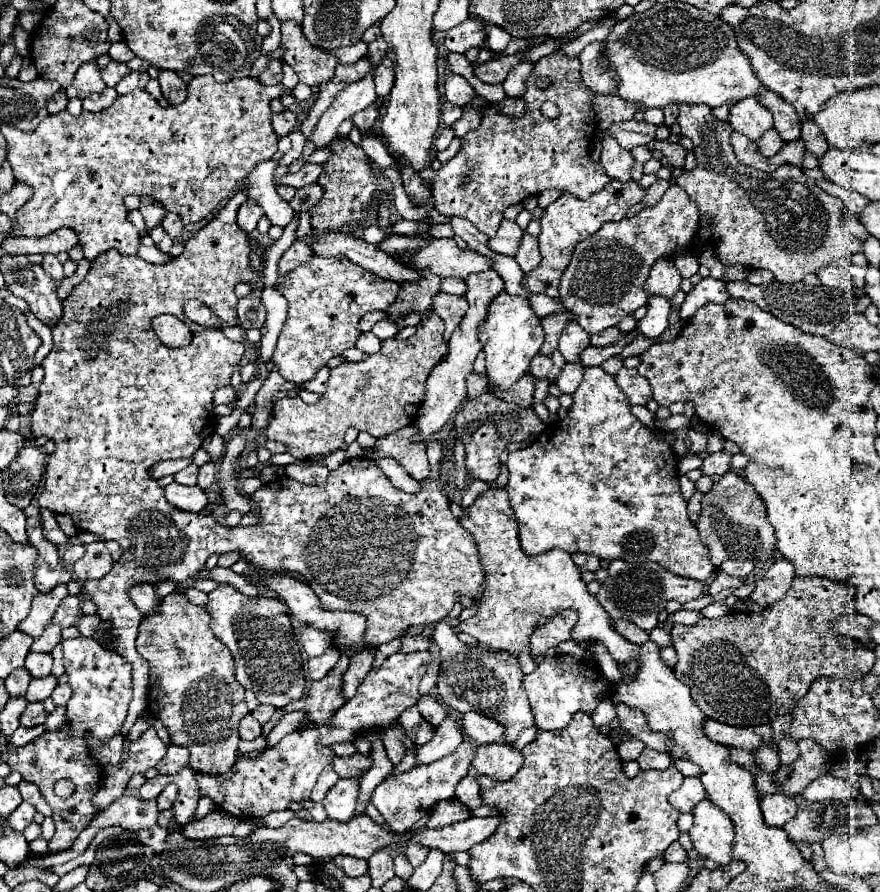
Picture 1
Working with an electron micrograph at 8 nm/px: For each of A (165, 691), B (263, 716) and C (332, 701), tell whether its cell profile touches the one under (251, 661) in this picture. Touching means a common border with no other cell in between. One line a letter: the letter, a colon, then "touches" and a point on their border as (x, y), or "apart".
A: touches (225, 648)
B: touches (267, 704)
C: touches (298, 699)

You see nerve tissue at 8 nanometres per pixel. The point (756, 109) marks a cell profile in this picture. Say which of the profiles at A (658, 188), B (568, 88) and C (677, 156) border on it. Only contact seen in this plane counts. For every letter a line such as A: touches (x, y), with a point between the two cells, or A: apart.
A: apart
B: apart
C: apart

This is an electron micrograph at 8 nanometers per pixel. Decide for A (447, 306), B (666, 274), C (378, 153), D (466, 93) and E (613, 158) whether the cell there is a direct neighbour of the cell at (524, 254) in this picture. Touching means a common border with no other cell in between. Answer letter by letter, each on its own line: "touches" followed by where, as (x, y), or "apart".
A: apart
B: apart
C: apart
D: apart
E: apart

